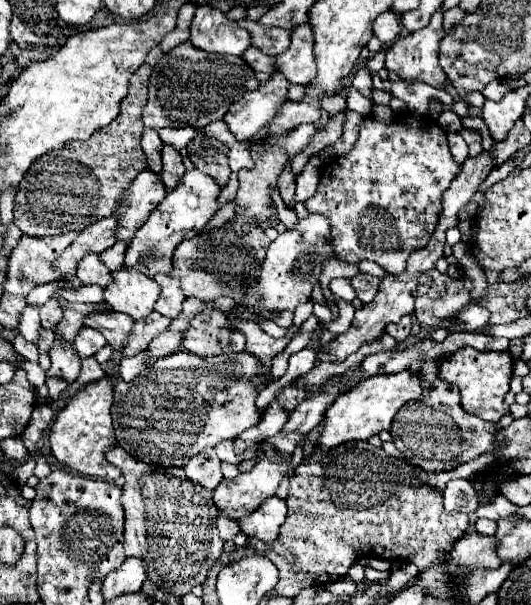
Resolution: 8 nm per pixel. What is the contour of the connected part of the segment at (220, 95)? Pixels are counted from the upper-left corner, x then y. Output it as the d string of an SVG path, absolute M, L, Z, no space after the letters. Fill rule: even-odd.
M182 42L174 46L170 52L166 52L160 62L154 66L150 84L148 84L148 104L144 108L144 126L160 130L164 126L168 128L184 128L184 126L208 126L214 120L222 120L226 110L242 98L244 92L252 92L258 88L258 80L254 76L254 70L246 64L240 56L228 56L228 54L206 54L204 50L198 50L196 46L190 46L190 42Z

